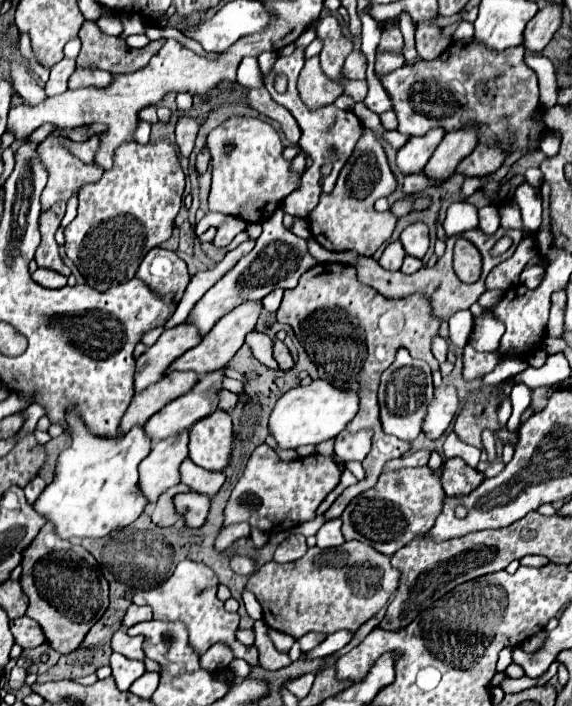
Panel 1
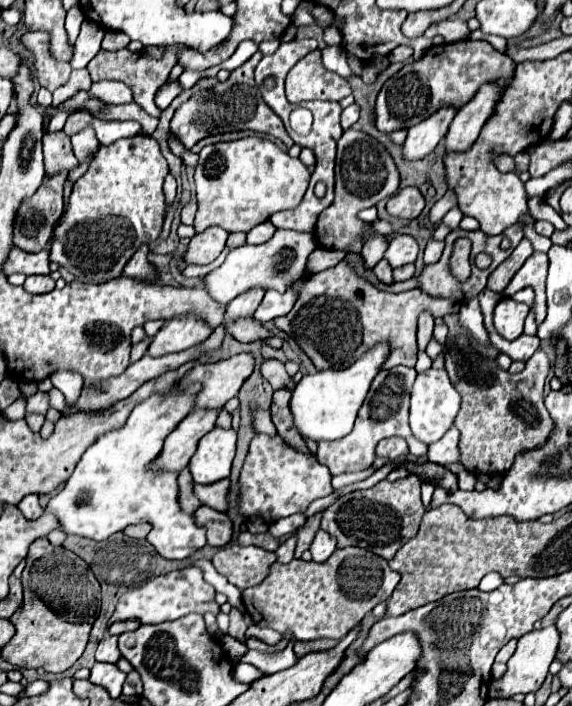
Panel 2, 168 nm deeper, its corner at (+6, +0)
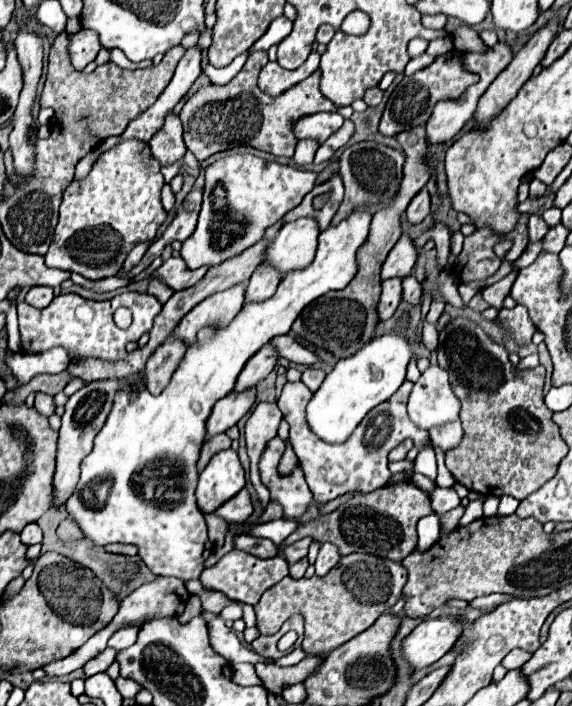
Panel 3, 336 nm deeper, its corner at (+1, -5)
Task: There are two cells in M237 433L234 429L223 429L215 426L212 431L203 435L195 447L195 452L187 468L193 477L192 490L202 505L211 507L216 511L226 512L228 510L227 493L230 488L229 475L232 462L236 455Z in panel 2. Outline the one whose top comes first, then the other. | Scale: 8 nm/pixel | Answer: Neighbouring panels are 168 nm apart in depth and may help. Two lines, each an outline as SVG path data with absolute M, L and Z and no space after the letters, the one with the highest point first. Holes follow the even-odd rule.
M215 426L198 440L194 455L187 465L193 482L207 485L229 478L237 451L236 438L234 429Z
M229 478L221 479L221 481L215 481L207 485L192 482L194 496L198 498L201 504L221 512L228 510L227 493L229 488Z

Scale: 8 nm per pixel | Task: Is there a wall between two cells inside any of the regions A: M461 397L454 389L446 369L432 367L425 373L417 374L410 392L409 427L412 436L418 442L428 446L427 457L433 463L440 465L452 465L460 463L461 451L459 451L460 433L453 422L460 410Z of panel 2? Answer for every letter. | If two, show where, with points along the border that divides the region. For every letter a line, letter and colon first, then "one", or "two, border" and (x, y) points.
A: two, border (452, 427), (440, 438), (428, 446)

